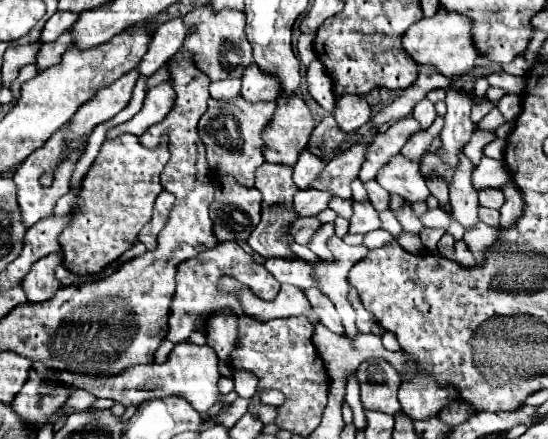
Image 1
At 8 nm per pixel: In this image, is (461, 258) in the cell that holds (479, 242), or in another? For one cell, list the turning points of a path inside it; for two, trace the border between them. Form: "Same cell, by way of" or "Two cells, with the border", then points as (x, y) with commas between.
Two cells, with the border (463, 241), (469, 246), (470, 252), (474, 255), (477, 265)

